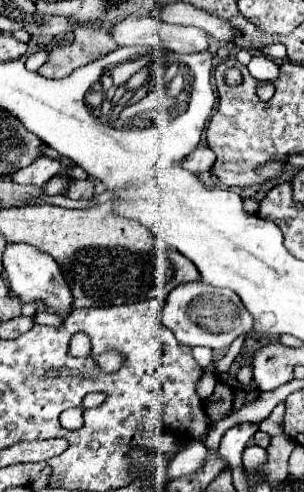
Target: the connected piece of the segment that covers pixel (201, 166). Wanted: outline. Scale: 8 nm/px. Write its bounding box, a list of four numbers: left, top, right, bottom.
[181,145,215,173]

